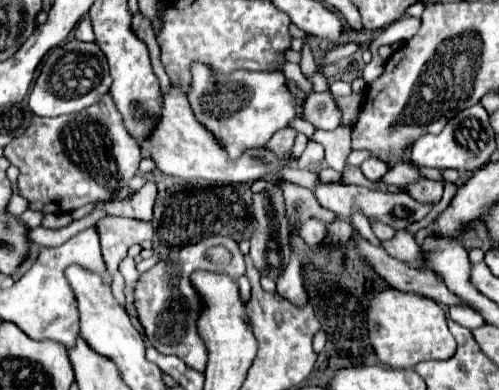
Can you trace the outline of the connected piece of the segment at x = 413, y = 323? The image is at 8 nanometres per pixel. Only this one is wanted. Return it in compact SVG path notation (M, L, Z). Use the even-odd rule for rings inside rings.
M396 289L374 291L366 309L368 341L378 359L390 367L414 367L426 359L450 359L456 351L456 341L446 325L444 309L426 297L402 293Z

